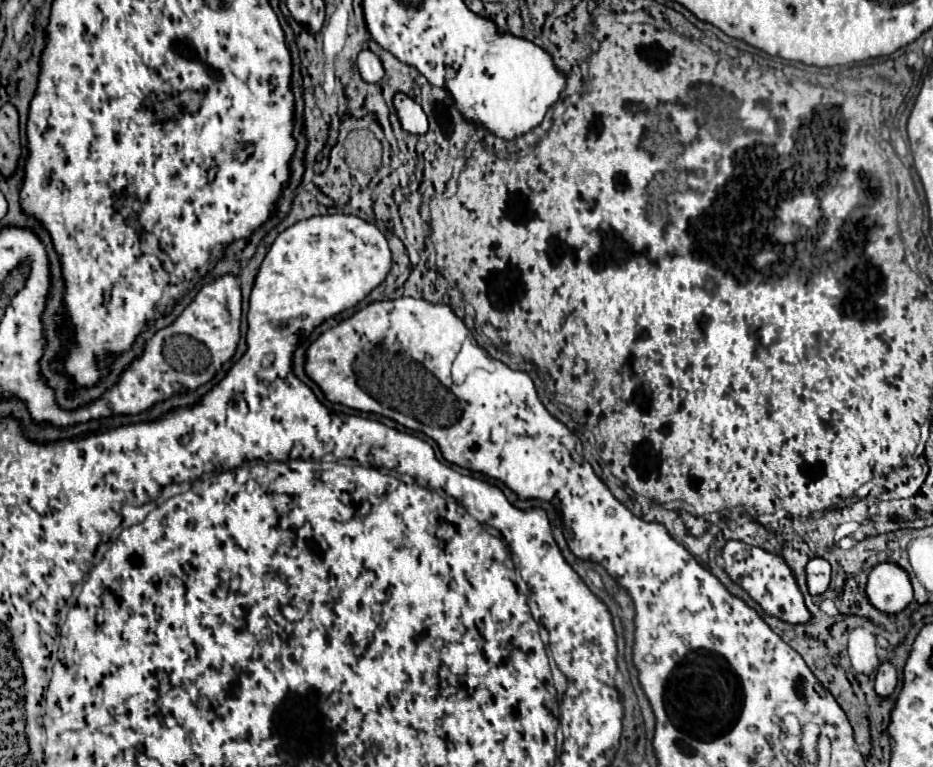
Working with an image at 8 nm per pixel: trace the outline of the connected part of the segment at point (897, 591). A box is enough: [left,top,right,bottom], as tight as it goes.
[866,563,912,615]

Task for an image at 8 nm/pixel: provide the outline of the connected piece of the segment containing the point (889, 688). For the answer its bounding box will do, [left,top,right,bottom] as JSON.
[874,663,898,699]

